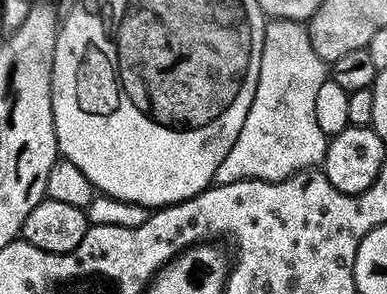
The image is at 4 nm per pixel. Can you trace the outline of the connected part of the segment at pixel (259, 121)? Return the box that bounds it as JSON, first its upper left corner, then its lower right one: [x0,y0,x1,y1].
[218,19,329,184]

